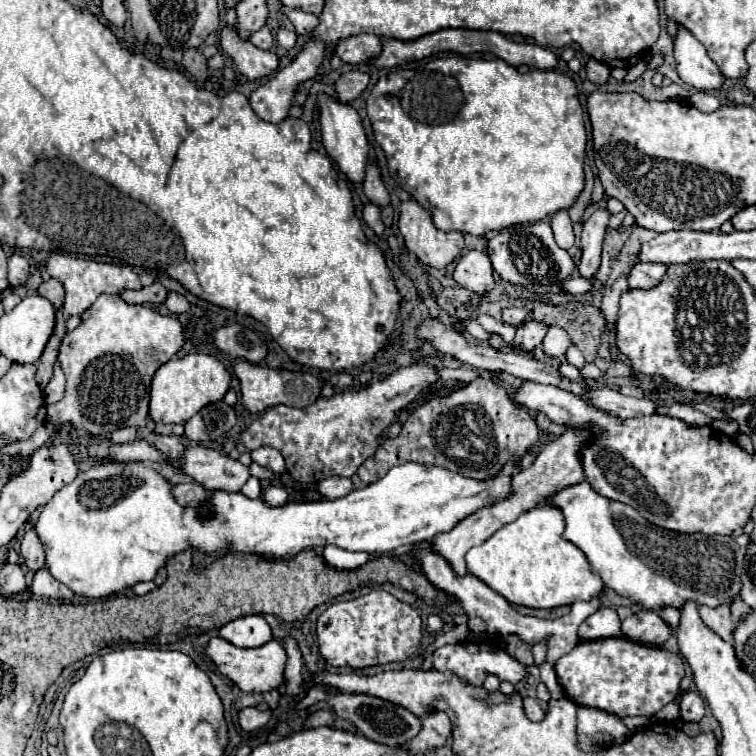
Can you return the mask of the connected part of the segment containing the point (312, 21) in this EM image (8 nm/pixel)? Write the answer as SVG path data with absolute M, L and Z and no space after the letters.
M282 6L281 10L293 23L298 35L311 33L313 28L319 23L319 17L316 15L308 14L297 9L287 8L285 6Z

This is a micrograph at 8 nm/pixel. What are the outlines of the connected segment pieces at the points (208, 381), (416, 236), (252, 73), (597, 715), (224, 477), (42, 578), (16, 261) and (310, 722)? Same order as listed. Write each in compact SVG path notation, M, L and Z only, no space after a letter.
M193 352L183 358L171 358L165 362L153 376L151 384L151 420L153 422L187 422L193 414L197 414L203 406L217 402L225 396L231 384L231 374L219 362L215 356L203 354L203 352Z
M413 198L401 204L399 230L405 238L405 246L431 268L445 268L465 248L461 232L435 232L429 212Z
M225 28L221 34L221 46L227 56L235 62L237 70L249 80L271 76L279 68L279 58L273 52L265 52L251 42L243 42L235 28Z
M577 708L577 746L581 750L595 752L597 748L623 744L629 736L631 730L617 716L597 708Z
M187 446L183 450L181 470L197 480L203 488L223 488L229 492L241 490L251 476L249 468L239 460L231 460L229 456L205 446Z
M47 566L35 572L33 582L31 582L31 592L41 598L73 598L75 596L67 586L63 586L59 580L51 576Z
M11 254L8 259L8 280L11 286L16 286L17 281L19 284L25 284L25 276L24 271L27 272L29 270L29 264L27 264L27 260L23 258L23 256L19 256L19 254Z
M315 712L315 714L309 714L307 718L307 728L317 728L317 726L333 726L333 718L329 712Z

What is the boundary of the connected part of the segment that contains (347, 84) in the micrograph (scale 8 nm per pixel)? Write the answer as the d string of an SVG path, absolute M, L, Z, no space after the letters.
M351 70L341 74L341 78L335 84L337 90L337 98L345 104L353 102L369 84L369 72L359 72L359 70Z

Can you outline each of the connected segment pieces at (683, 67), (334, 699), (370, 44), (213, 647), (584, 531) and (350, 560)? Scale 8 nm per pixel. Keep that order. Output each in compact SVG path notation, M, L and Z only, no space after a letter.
M679 26L675 38L675 60L677 72L685 84L703 92L723 88L725 76L721 76L717 64L707 56L705 46L683 26Z
M333 694L327 698L329 706L333 708L333 712L349 722L353 722L357 726L357 730L381 744L389 744L389 746L405 746L413 736L417 736L417 732L421 730L421 720L417 716L413 716L407 708L397 706L393 702L375 698L375 696L367 696L367 694Z
M357 34L337 40L335 54L349 64L363 64L381 52L381 38L375 34Z
M215 636L207 642L205 656L217 666L221 674L231 678L243 692L267 692L267 690L275 690L283 682L287 654L277 640L271 640L259 648L237 648L229 644L225 638Z
M587 482L567 486L547 500L555 504L565 514L565 532L563 538L573 542L587 556L591 570L605 582L607 588L613 588L619 596L637 602L647 610L661 610L667 606L683 608L685 602L693 600L697 604L707 604L717 608L721 604L731 604L741 590L741 568L745 560L745 548L749 544L749 536L705 536L705 534L681 534L673 530L659 528L645 520L635 508L599 496Z
M333 544L325 546L323 558L325 558L325 562L329 566L333 566L337 570L355 570L355 568L363 566L365 562L369 562L369 554L367 552L349 552L349 550L337 548Z

